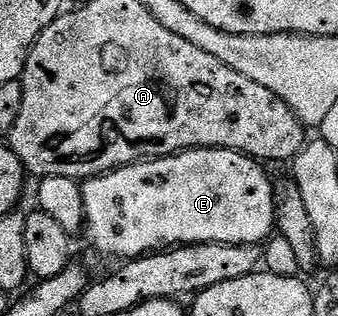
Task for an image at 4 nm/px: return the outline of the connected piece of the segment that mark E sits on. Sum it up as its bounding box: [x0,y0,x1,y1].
[82,147,275,261]

